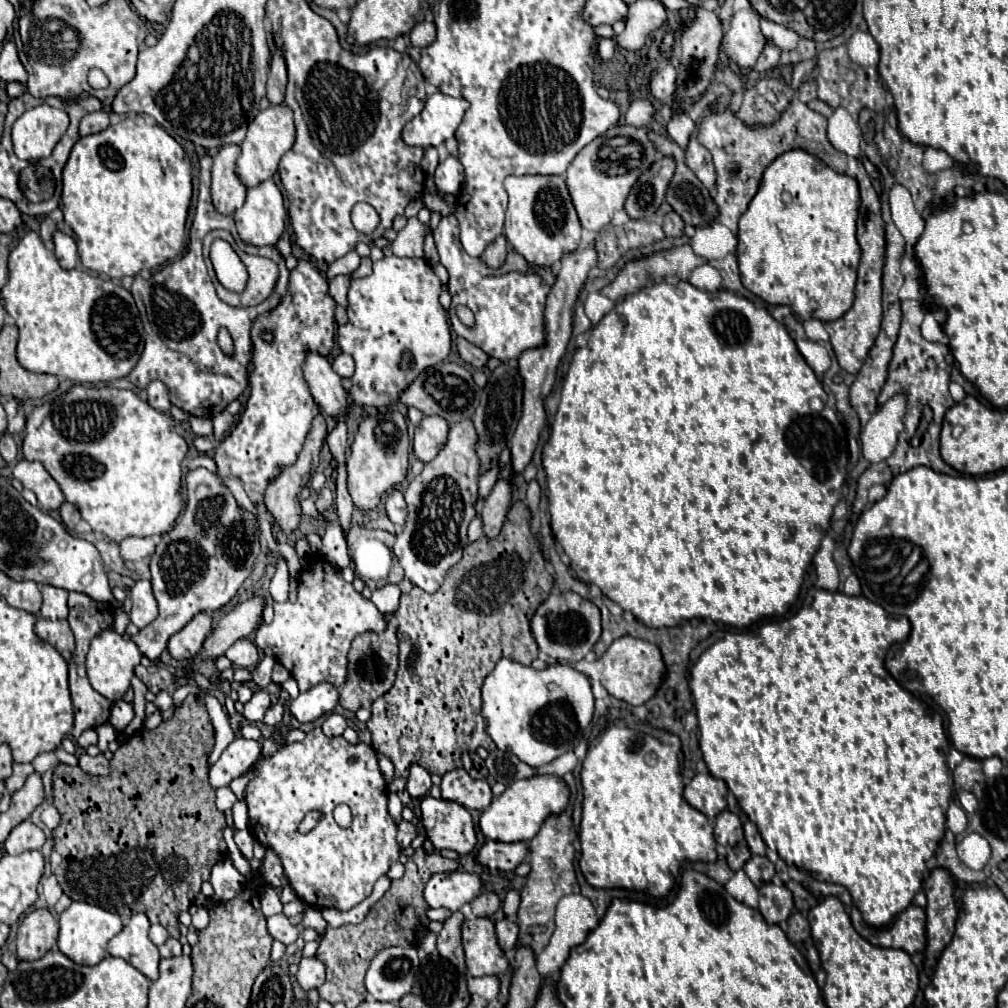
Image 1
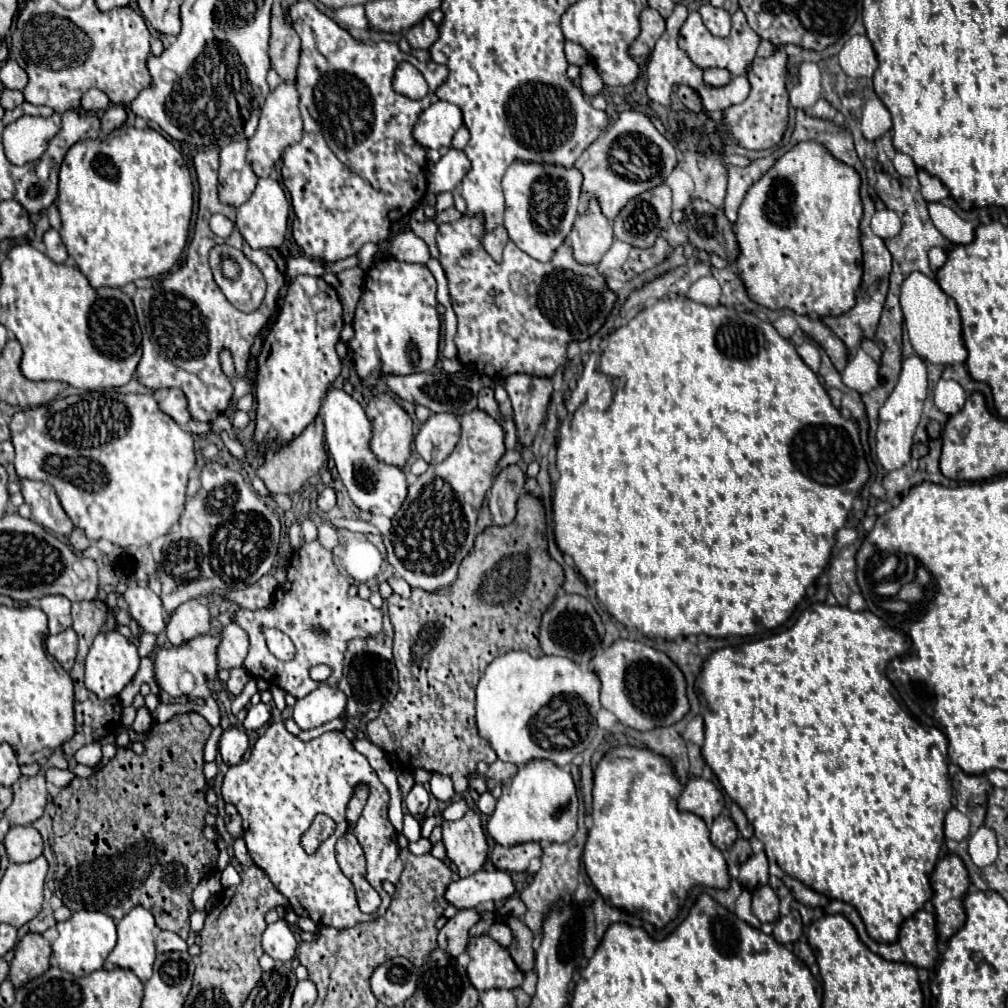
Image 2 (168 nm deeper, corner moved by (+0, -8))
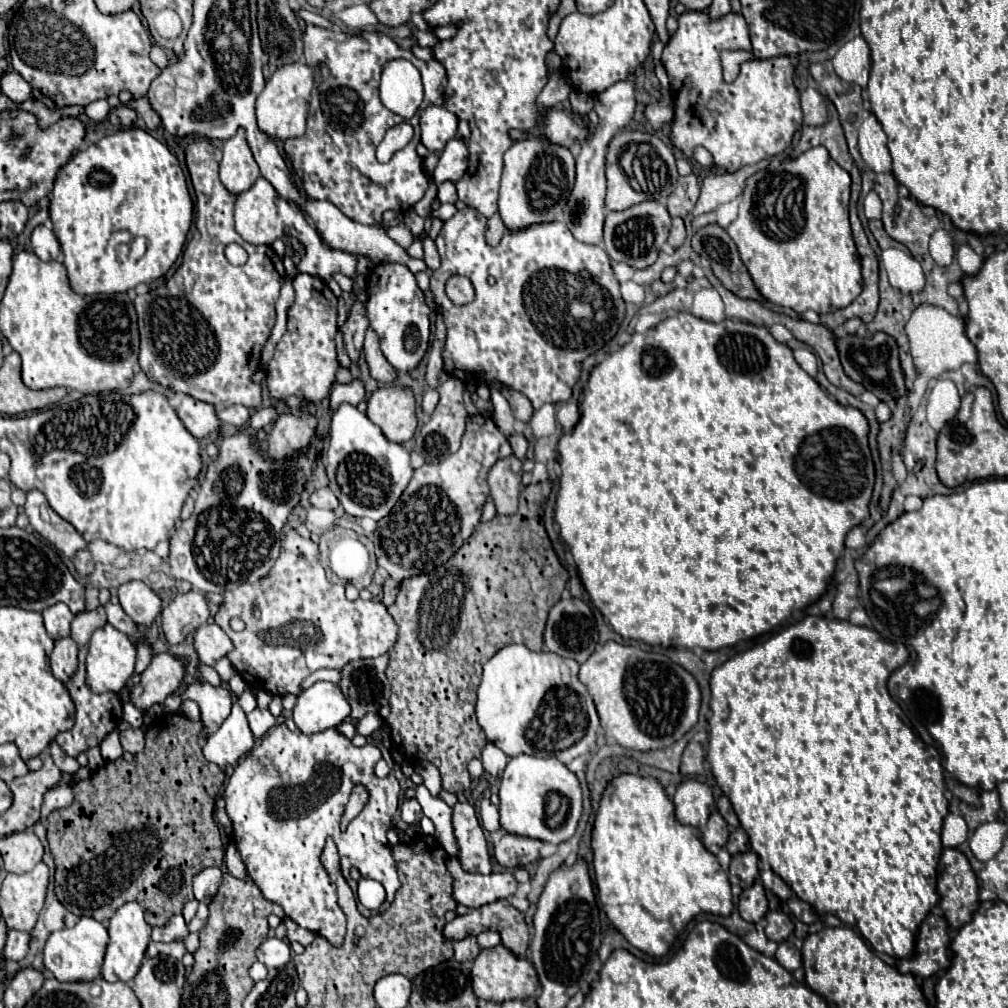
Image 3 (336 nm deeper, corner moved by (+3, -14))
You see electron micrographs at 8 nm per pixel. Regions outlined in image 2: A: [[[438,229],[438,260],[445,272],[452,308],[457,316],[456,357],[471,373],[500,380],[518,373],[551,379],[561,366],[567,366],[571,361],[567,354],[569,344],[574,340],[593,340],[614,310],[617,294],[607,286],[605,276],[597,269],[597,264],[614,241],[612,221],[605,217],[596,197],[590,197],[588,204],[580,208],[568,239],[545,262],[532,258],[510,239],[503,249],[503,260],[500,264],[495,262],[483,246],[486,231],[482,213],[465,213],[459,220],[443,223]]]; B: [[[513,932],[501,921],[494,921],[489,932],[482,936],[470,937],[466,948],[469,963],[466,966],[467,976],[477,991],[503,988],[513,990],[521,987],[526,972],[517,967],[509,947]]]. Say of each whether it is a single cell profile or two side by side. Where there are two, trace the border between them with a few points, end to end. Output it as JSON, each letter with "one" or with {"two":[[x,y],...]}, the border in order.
{"A":{"two":[[567,240],[572,247],[573,256],[577,260],[581,263],[596,264]]},"B":{"two":[[486,934],[497,942],[508,948]]}}

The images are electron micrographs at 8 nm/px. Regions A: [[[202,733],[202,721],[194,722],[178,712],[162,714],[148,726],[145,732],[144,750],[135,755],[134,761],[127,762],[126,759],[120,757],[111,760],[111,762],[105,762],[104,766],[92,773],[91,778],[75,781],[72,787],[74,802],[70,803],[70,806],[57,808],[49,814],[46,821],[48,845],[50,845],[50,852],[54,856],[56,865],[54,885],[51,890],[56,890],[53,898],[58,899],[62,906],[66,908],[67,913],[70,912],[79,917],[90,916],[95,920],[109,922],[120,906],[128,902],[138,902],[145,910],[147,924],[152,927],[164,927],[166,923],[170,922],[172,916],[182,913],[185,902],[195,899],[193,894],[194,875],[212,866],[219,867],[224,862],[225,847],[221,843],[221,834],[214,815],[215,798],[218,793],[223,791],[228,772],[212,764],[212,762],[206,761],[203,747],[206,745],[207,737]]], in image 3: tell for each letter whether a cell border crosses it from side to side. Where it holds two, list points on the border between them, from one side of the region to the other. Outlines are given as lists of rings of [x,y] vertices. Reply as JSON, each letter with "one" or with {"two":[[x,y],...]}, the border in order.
{"A":"one"}

